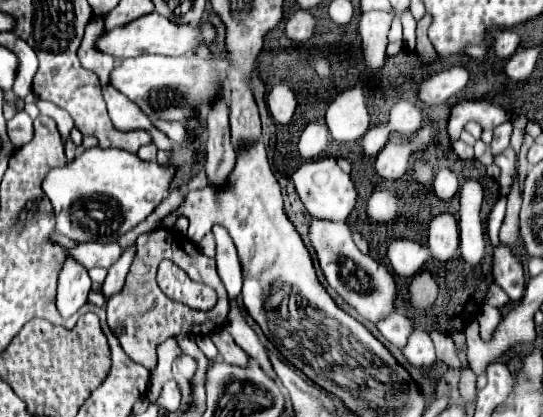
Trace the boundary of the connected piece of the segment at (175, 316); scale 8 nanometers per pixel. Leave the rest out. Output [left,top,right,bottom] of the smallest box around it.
[107,228,229,370]

